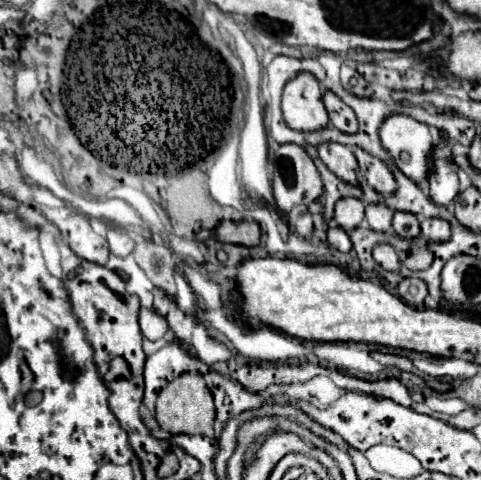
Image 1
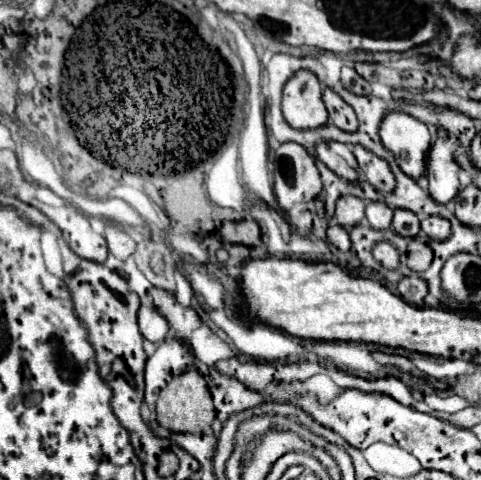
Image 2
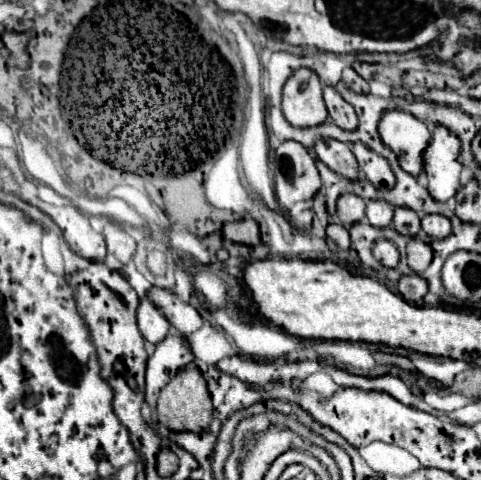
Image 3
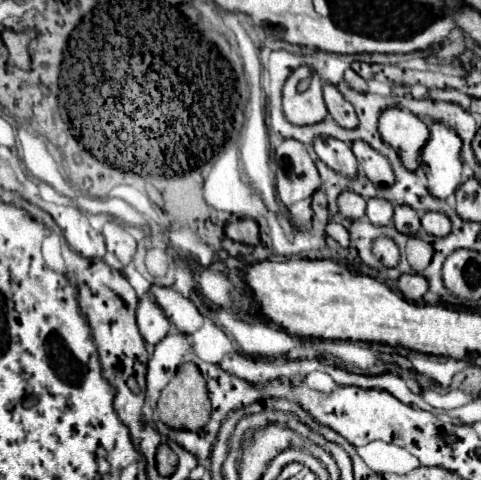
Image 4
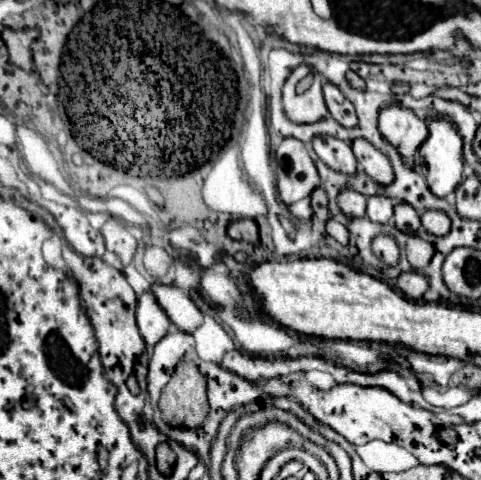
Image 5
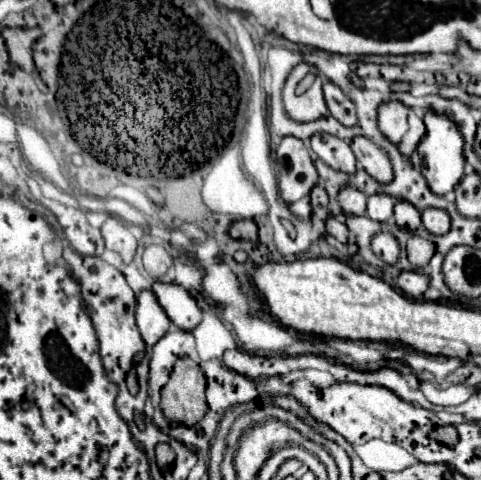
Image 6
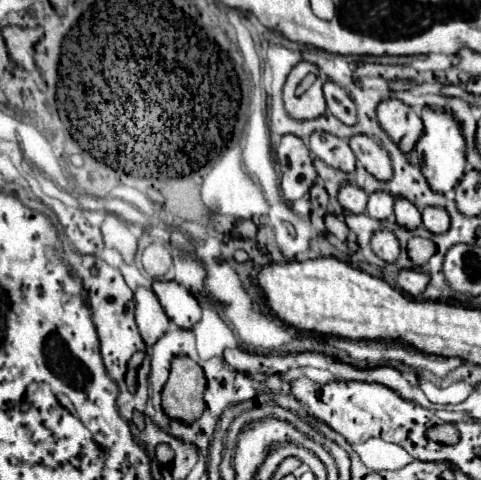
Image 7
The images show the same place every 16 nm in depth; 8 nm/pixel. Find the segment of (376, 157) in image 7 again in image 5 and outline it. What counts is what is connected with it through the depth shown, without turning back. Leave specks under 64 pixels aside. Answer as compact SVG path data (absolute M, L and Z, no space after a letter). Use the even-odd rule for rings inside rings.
M354 140L352 152L354 152L362 172L366 172L374 182L392 184L394 172L392 172L388 158L382 152L376 152L376 148L372 148L372 144L364 144L364 140Z

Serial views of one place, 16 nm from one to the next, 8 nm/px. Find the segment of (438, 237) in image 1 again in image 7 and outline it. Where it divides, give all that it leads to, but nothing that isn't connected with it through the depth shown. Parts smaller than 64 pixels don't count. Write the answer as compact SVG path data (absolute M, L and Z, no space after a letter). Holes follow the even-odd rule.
M424 208L422 224L432 234L444 234L450 228L450 216L448 216L448 212L444 212L444 208Z

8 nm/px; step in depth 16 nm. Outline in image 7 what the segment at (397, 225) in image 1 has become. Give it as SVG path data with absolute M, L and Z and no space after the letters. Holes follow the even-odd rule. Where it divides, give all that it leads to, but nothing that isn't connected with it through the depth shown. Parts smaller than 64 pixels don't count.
M396 200L394 216L396 216L396 224L402 226L402 228L414 230L414 228L422 226L420 210L414 204L408 204L408 200Z

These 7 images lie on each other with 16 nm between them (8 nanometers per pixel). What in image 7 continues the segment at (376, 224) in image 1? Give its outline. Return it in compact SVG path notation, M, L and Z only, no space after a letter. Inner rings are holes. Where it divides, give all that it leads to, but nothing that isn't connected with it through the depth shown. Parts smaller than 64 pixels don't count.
M374 192L372 196L368 196L366 212L374 220L388 220L392 216L392 208L394 208L394 198L388 196L386 192Z

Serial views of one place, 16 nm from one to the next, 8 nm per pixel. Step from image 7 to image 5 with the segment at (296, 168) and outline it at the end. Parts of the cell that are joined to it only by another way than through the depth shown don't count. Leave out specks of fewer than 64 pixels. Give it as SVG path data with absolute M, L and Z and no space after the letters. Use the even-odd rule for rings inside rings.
M282 140L276 148L278 196L286 206L308 198L318 186L320 176L310 152L300 140Z

